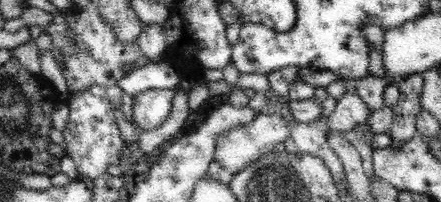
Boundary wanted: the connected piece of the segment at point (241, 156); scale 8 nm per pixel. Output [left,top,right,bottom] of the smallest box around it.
[214,112,291,185]

